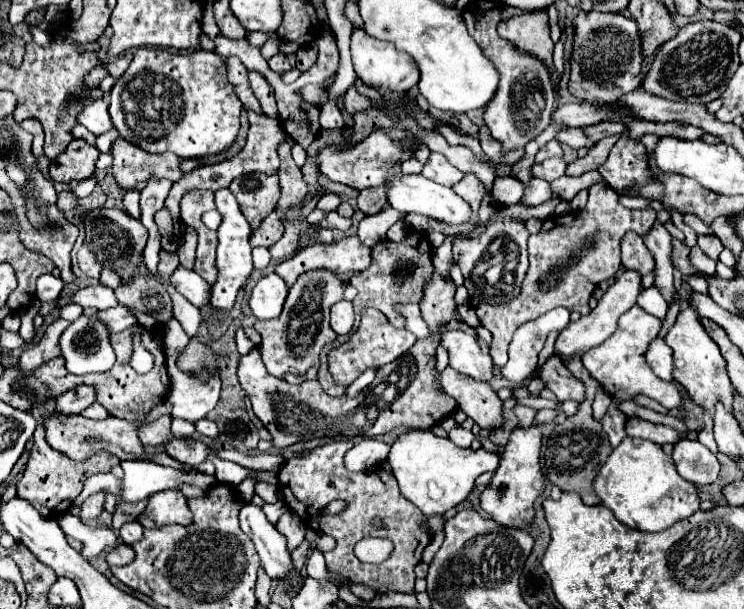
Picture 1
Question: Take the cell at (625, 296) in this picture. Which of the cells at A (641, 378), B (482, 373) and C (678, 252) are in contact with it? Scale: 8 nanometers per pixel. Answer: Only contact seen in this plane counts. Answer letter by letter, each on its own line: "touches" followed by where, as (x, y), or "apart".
A: touches (611, 333)
B: apart
C: apart

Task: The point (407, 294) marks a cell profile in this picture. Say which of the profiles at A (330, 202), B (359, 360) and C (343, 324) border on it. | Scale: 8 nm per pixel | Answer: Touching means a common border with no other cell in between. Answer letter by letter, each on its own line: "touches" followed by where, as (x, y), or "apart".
A: apart
B: touches (382, 313)
C: touches (354, 315)

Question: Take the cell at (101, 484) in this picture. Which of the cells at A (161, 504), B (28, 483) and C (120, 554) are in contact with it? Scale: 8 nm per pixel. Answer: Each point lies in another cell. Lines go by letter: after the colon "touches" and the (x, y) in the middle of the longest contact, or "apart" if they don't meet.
A: apart
B: touches (84, 484)
C: apart

